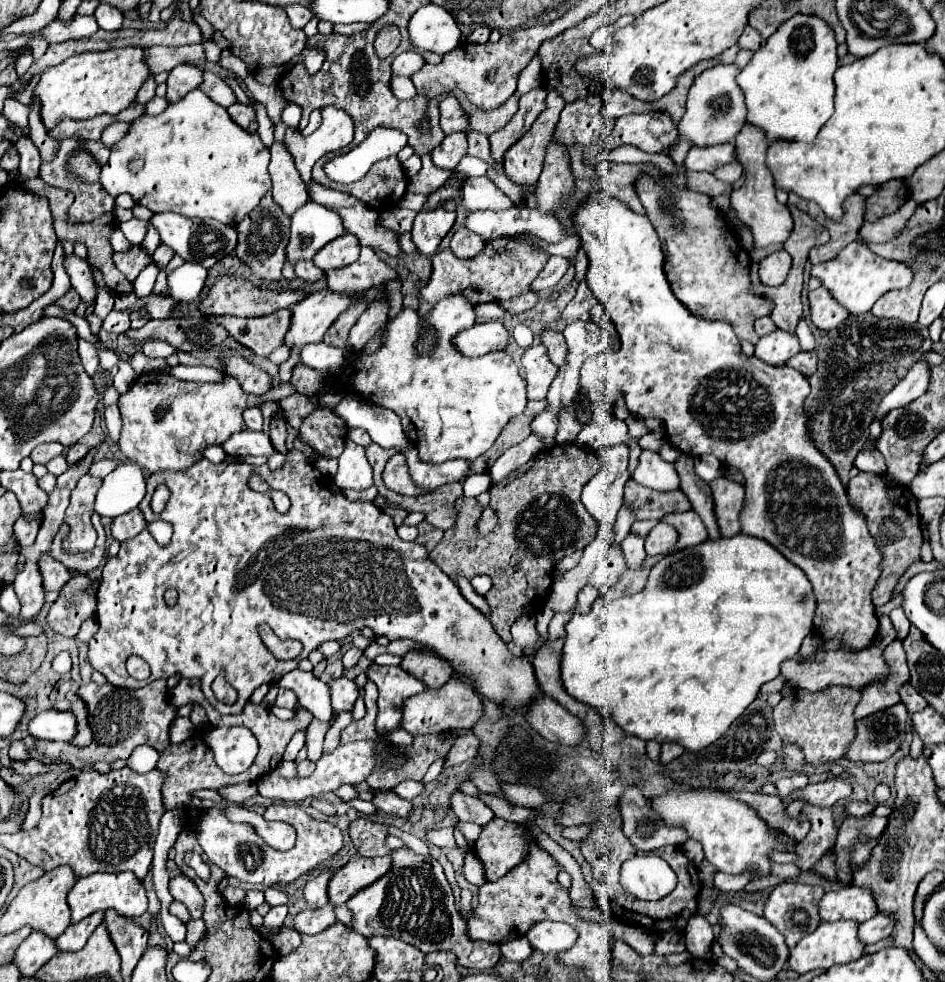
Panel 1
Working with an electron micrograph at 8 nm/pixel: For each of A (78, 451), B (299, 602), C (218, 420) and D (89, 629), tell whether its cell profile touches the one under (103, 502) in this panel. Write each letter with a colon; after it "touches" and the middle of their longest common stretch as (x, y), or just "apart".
A: apart
B: touches (145, 493)
C: touches (135, 463)
D: apart

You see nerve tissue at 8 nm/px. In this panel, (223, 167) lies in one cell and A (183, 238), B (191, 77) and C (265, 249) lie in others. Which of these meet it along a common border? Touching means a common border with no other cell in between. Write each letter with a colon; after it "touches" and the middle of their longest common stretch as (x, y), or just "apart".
A: touches (194, 217)
B: touches (184, 95)
C: touches (253, 208)

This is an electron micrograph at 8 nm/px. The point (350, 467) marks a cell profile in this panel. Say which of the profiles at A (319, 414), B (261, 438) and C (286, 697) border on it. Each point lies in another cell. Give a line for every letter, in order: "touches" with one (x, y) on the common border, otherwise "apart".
A: touches (343, 447)
B: apart
C: apart

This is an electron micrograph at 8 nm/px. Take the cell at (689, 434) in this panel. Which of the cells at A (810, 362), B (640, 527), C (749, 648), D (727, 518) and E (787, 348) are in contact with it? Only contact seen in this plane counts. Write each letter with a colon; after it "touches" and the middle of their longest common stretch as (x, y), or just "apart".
A: touches (796, 370)
B: apart
C: touches (796, 566)
D: touches (741, 508)
E: touches (767, 363)

